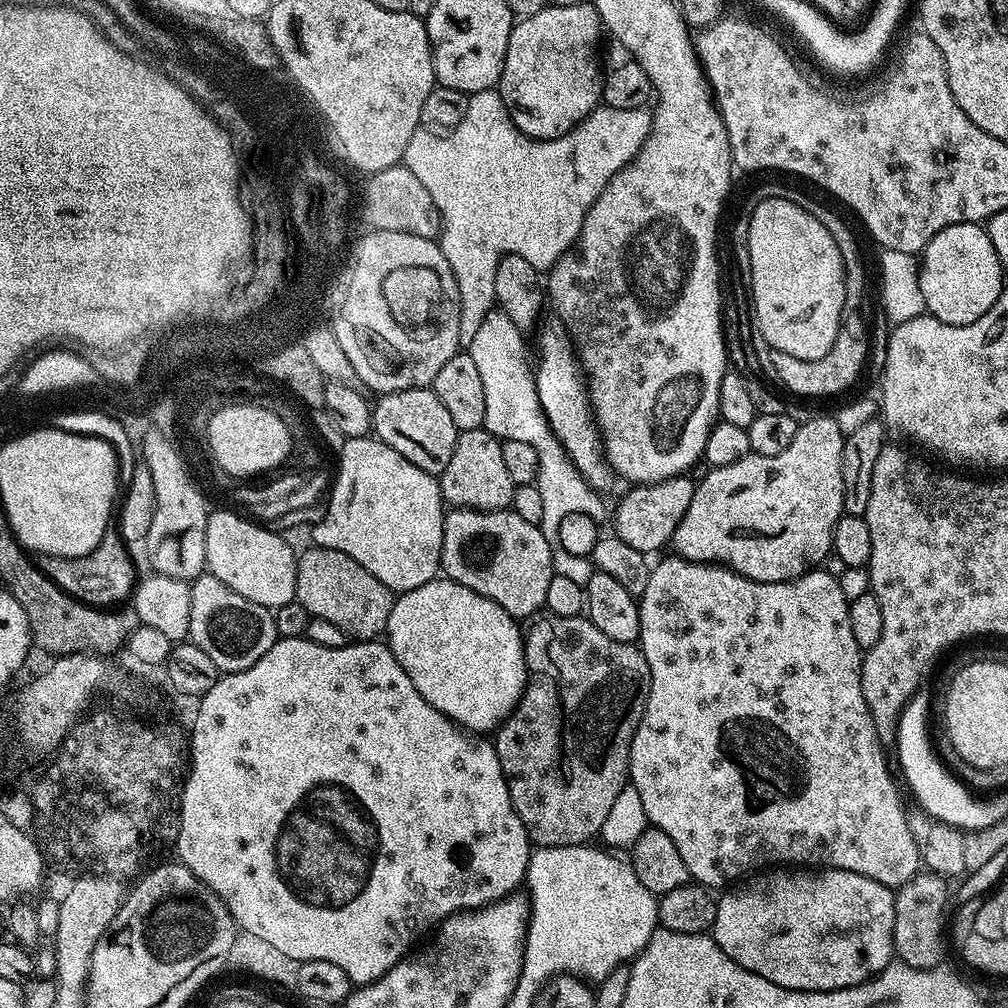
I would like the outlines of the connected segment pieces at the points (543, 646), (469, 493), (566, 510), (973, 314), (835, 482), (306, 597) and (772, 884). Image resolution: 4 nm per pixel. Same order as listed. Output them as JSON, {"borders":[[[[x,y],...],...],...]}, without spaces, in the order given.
{"borders":[[[[541,610],[523,625],[522,635],[524,638],[524,661],[528,667],[528,687],[525,688],[522,698],[516,703],[516,709],[511,716],[507,716],[504,723],[494,733],[498,762],[502,762],[502,774],[506,778],[506,786],[510,790],[510,802],[514,806],[518,818],[522,818],[522,826],[526,826],[528,839],[533,845],[553,848],[554,846],[588,844],[599,837],[602,822],[606,822],[614,798],[618,798],[618,794],[622,794],[622,790],[629,783],[630,746],[634,734],[638,730],[638,722],[646,710],[646,702],[650,694],[650,666],[636,644],[614,642],[614,638],[606,638],[606,634],[602,634],[602,630],[598,630],[598,626],[594,626],[584,614],[559,616],[553,612]]],[[[485,427],[466,430],[457,435],[454,454],[450,454],[450,462],[446,462],[446,470],[438,473],[438,479],[444,503],[452,508],[472,508],[475,512],[502,512],[512,507],[516,484],[506,471],[502,459],[502,441]]],[[[561,455],[558,463],[560,463],[560,472],[548,472],[550,457],[538,456],[539,466],[535,486],[538,490],[538,494],[541,495],[542,522],[540,523],[540,529],[546,538],[546,542],[550,542],[550,550],[553,553],[553,573],[562,578],[570,579],[573,582],[578,582],[578,586],[587,588],[594,571],[592,561],[587,556],[566,554],[565,552],[560,551],[558,526],[562,523],[562,518],[567,518],[570,514],[588,516],[597,522],[603,521],[605,497],[600,495],[595,488],[590,487],[590,485],[584,481],[582,474],[576,469],[574,462],[569,456]]],[[[976,222],[946,226],[946,230],[934,234],[934,238],[930,238],[919,257],[919,267],[922,298],[925,299],[926,309],[947,324],[969,324],[982,318],[982,314],[986,314],[986,310],[994,306],[1006,286],[1006,274],[998,262],[998,254],[994,250],[994,242],[990,242],[988,229]]],[[[835,415],[816,416],[797,427],[794,442],[790,442],[782,454],[750,454],[738,462],[730,462],[730,466],[705,471],[705,476],[696,484],[690,510],[686,510],[682,522],[678,522],[678,530],[674,530],[671,551],[690,562],[723,564],[754,582],[796,580],[823,565],[832,552],[836,523],[845,515],[842,486],[844,437]]],[[[308,546],[304,553],[302,551],[299,553],[296,561],[295,600],[302,606],[306,606],[309,617],[317,616],[326,618],[326,622],[334,622],[334,626],[338,626],[338,630],[345,632],[353,641],[377,639],[387,629],[393,599],[392,591],[382,586],[382,582],[378,582],[378,578],[374,578],[370,570],[362,570],[362,566],[354,562],[354,558],[338,550]]],[[[800,866],[795,870],[764,870],[719,893],[710,935],[738,966],[762,974],[774,986],[799,992],[842,990],[864,984],[893,963],[895,905],[893,889],[874,882],[874,878],[841,868],[809,870]]]]}

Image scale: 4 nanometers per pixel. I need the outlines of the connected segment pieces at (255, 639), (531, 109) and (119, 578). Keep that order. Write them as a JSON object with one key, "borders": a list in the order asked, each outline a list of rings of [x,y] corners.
{"borders":[[[[201,574],[191,581],[190,590],[190,630],[188,635],[191,643],[198,645],[218,666],[221,673],[241,672],[278,639],[274,626],[274,612],[271,608],[263,608],[258,602],[250,602],[242,598],[242,594],[234,594],[230,586],[226,586],[214,575]]],[[[583,2],[576,6],[549,6],[538,14],[525,16],[517,19],[515,23],[513,23],[510,42],[508,43],[506,58],[504,59],[504,73],[500,75],[498,91],[501,98],[504,100],[505,106],[508,108],[510,118],[518,126],[518,130],[522,134],[526,134],[531,140],[553,140],[562,134],[566,134],[574,126],[581,124],[594,109],[601,107],[604,94],[604,76],[602,75],[602,68],[600,72],[600,32],[602,36],[600,15],[596,13],[595,8],[588,2]]],[[[109,526],[102,534],[102,542],[78,558],[40,556],[38,567],[66,594],[89,606],[120,606],[131,597],[137,583],[136,564],[132,561],[129,545],[120,536],[120,529]]]]}

